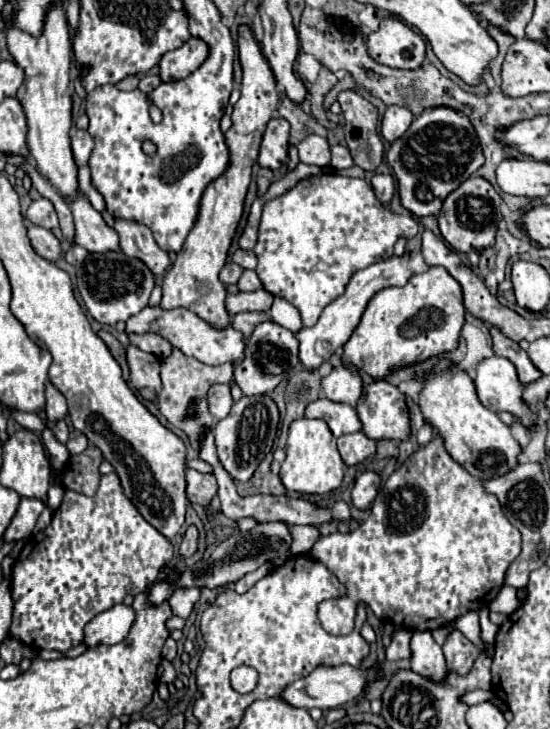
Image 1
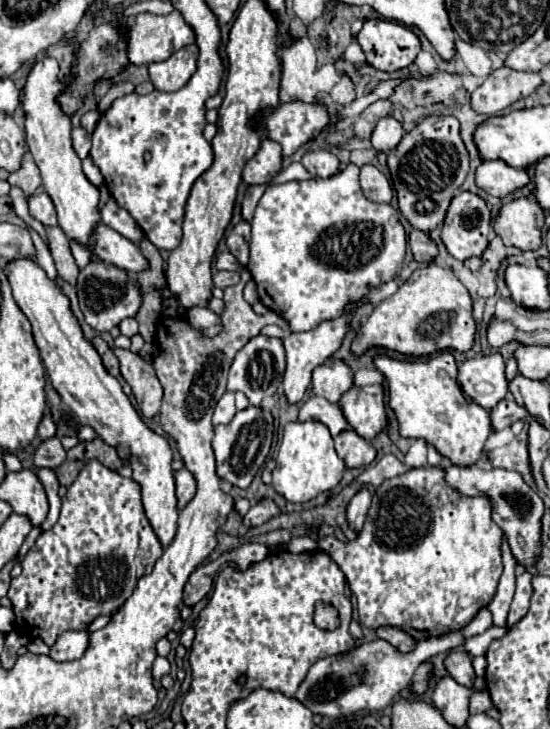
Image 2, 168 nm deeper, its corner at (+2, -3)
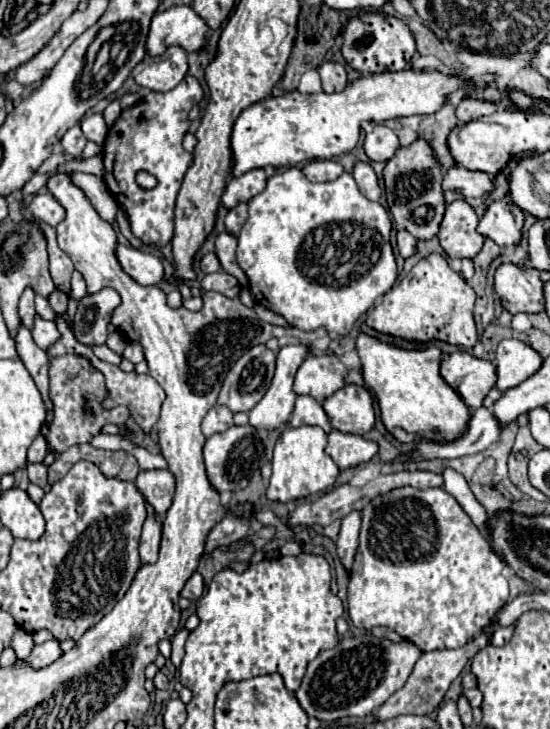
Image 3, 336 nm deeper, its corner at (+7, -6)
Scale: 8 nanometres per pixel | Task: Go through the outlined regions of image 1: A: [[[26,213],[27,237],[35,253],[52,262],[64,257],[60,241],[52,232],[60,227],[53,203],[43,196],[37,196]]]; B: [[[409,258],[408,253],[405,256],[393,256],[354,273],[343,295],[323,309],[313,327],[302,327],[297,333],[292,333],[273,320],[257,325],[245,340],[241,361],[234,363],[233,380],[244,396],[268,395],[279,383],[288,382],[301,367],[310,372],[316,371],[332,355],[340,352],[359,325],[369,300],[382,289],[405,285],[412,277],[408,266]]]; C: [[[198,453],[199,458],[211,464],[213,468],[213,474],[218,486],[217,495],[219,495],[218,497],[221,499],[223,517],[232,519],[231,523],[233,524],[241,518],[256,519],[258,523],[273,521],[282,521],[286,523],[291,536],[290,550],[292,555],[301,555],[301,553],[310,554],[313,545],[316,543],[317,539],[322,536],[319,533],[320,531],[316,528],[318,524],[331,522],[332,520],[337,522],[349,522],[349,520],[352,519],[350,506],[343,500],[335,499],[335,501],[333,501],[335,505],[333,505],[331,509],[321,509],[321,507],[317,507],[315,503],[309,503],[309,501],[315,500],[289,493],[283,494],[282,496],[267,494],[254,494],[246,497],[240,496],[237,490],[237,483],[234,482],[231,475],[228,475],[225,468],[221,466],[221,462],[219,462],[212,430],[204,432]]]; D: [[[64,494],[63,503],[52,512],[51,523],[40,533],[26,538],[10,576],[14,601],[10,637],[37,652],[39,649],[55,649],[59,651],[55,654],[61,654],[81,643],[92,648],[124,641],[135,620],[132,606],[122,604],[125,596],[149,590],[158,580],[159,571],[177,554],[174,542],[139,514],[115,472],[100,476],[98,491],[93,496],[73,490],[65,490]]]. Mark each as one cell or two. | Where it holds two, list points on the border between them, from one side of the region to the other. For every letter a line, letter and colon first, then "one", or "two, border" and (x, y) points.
A: two, border (25, 222), (27, 221), (51, 230)
B: two, border (294, 333), (294, 338), (298, 343), (297, 356), (301, 366)
C: two, border (287, 524), (313, 524), (316, 526)
D: two, border (121, 604), (115, 604), (99, 612), (82, 629), (82, 642)

